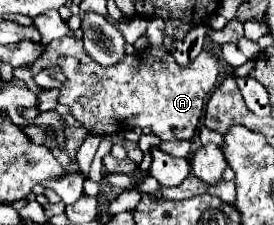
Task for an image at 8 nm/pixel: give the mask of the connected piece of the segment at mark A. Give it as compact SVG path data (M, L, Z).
M63 36L45 46L41 58L29 64L31 76L41 70L59 66L67 80L61 84L59 104L69 106L71 116L81 122L89 134L111 136L133 128L149 128L163 142L191 140L203 118L203 104L217 86L219 60L203 50L191 64L179 66L173 54L161 46L159 50L145 50L141 54L127 54L121 62L109 68L97 66L81 46L81 38Z

